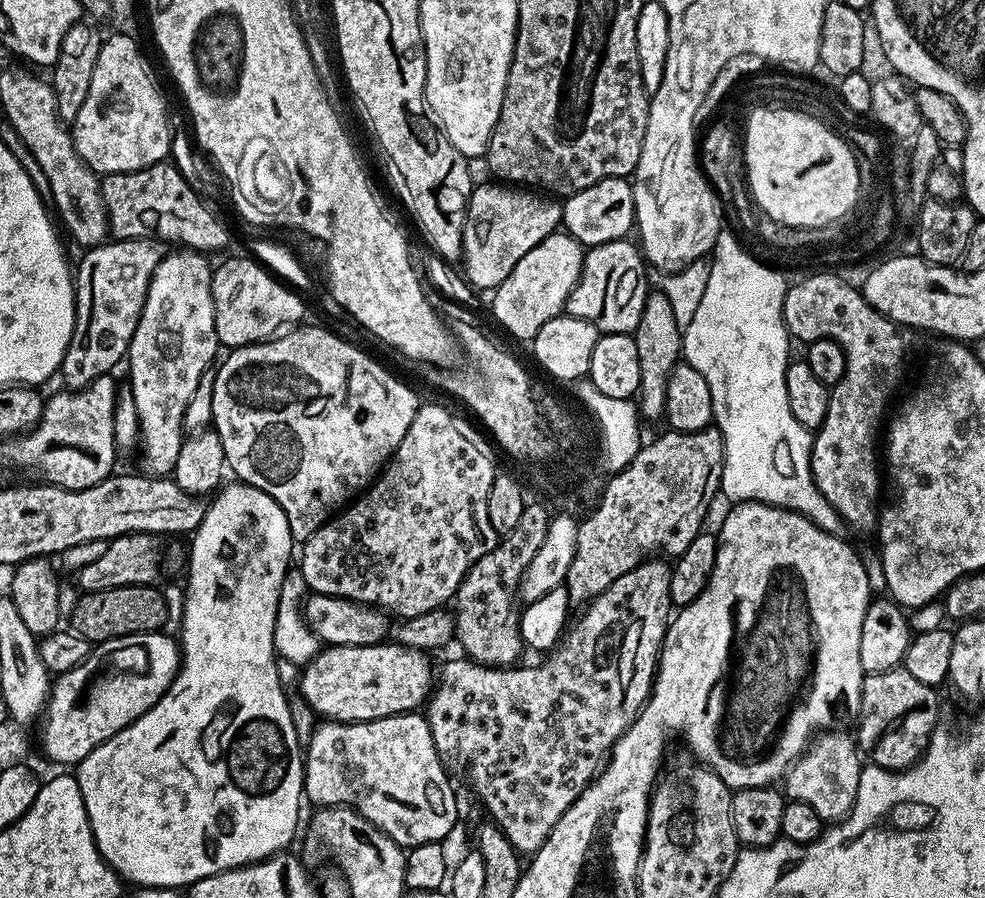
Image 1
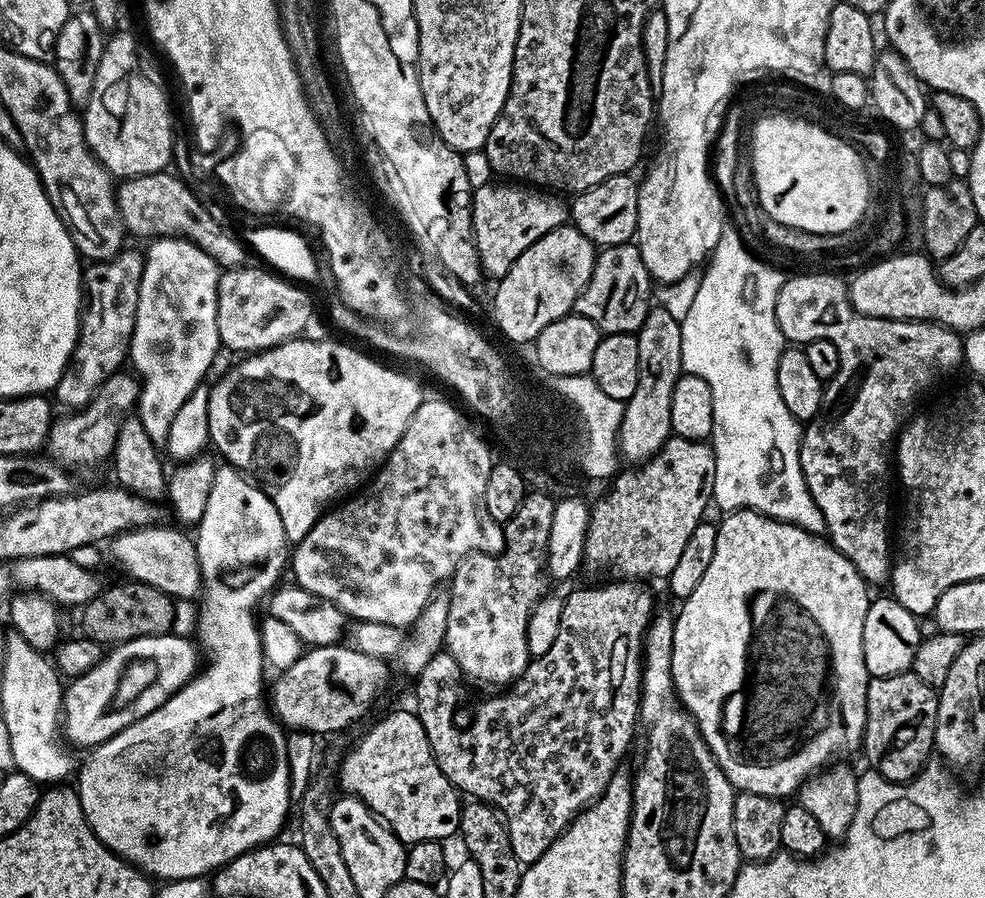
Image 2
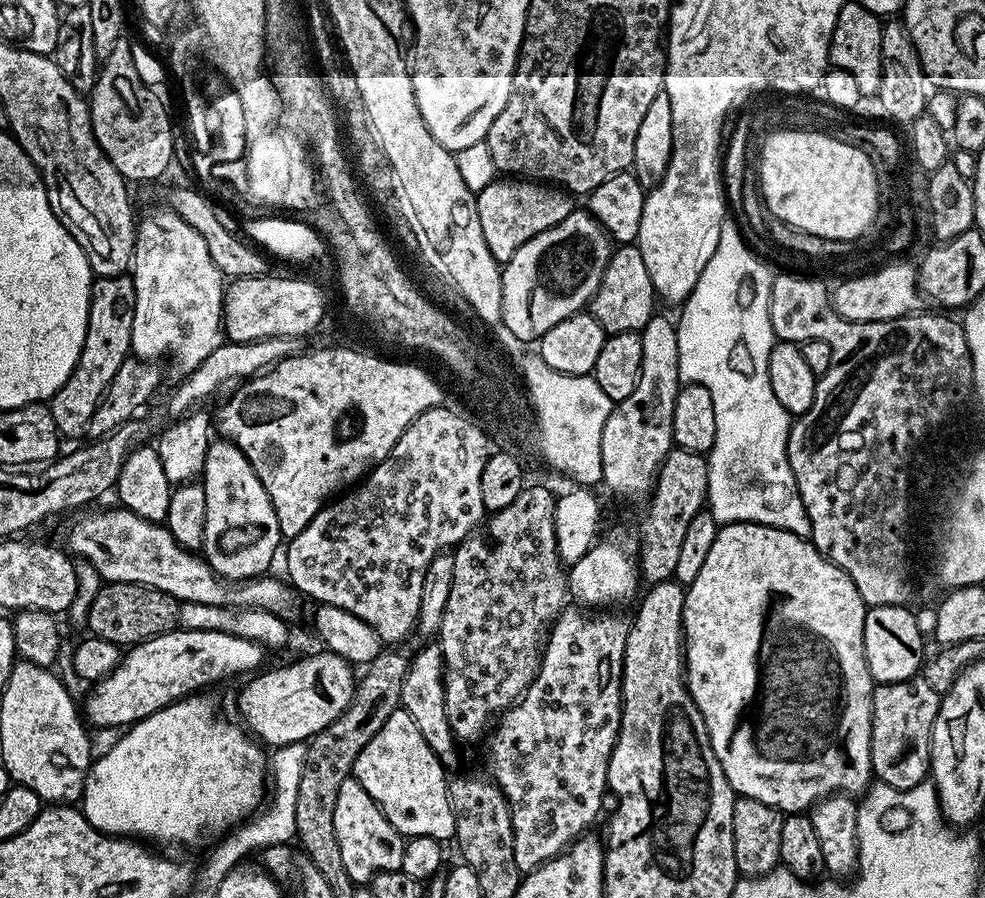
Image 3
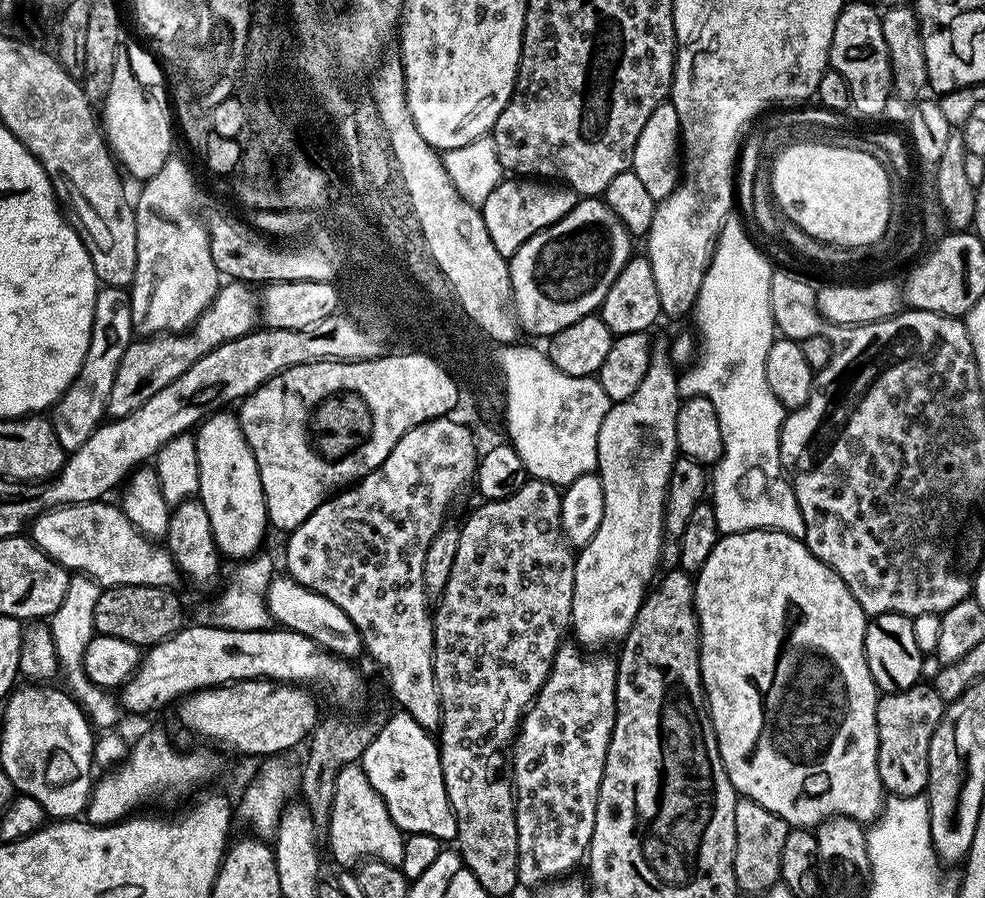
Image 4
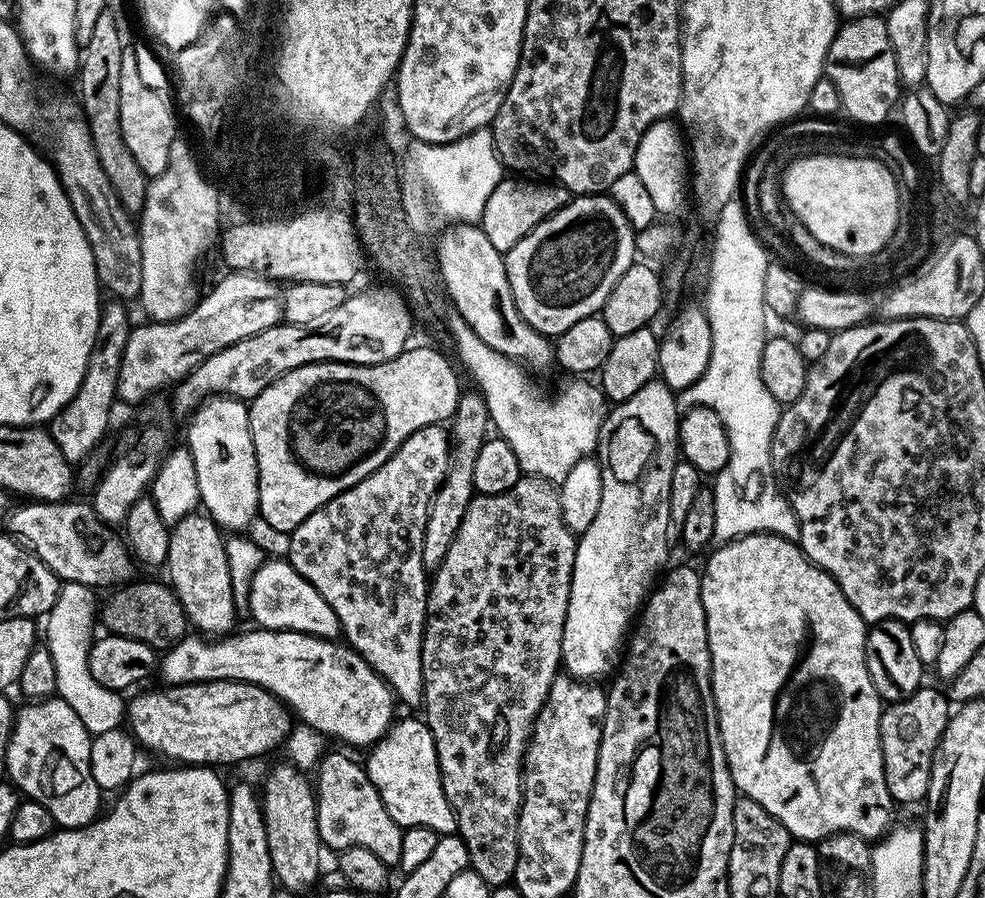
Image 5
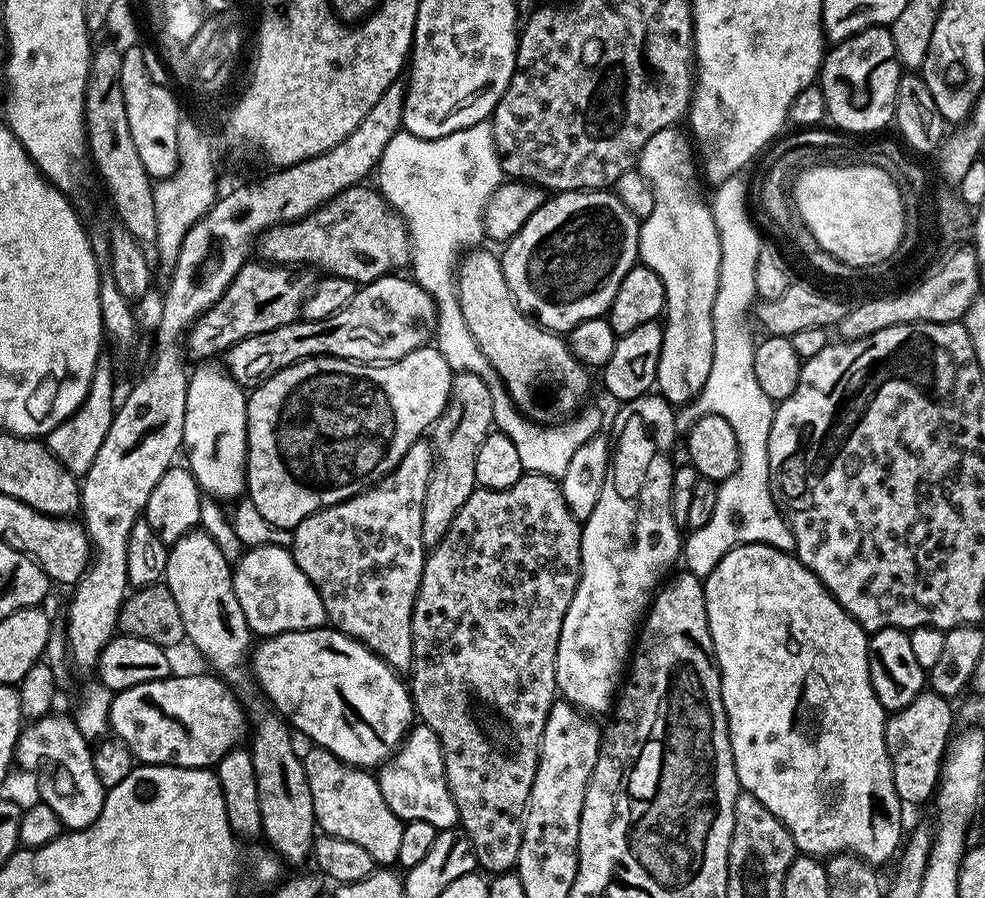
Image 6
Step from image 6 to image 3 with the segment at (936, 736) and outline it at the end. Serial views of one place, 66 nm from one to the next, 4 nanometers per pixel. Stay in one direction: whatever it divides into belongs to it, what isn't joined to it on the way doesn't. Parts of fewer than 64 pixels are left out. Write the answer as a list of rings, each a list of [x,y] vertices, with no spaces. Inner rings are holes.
[[[923,678],[876,684],[873,687],[870,762],[872,763],[872,775],[879,783],[894,786],[894,790],[910,790],[929,779],[932,759],[932,727],[934,718],[938,718],[940,697],[941,693],[936,692],[934,686],[930,686],[930,682],[926,682]]]

